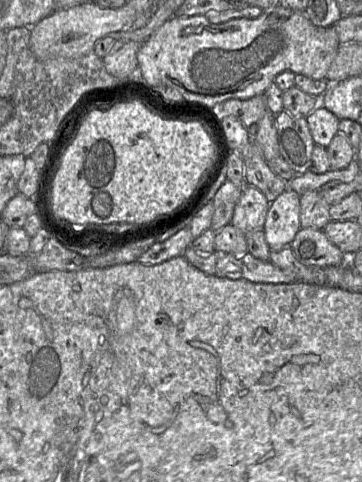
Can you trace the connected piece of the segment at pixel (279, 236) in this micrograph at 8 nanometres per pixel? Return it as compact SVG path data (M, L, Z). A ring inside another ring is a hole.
M287 188L270 202L263 226L266 242L271 250L289 247L300 229L300 194Z

